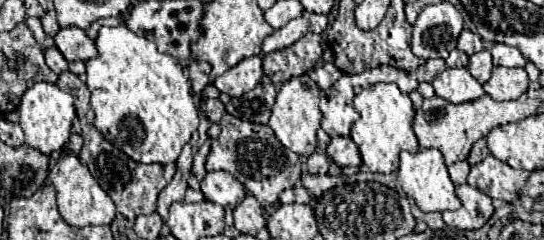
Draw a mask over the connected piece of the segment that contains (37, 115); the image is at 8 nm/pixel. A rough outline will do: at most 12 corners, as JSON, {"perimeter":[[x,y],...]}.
{"perimeter":[[35,82],[19,104],[25,144],[51,154],[71,134],[73,96]]}

